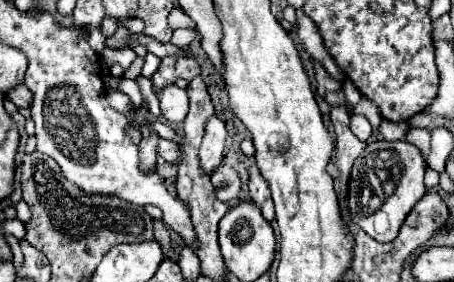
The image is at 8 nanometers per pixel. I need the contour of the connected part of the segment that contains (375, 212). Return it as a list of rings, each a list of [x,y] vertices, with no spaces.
[[[379,140],[375,144],[369,144],[355,160],[349,176],[347,202],[351,224],[377,242],[393,242],[413,206],[427,192],[423,184],[425,168],[427,164],[421,158],[421,152],[409,142]]]

